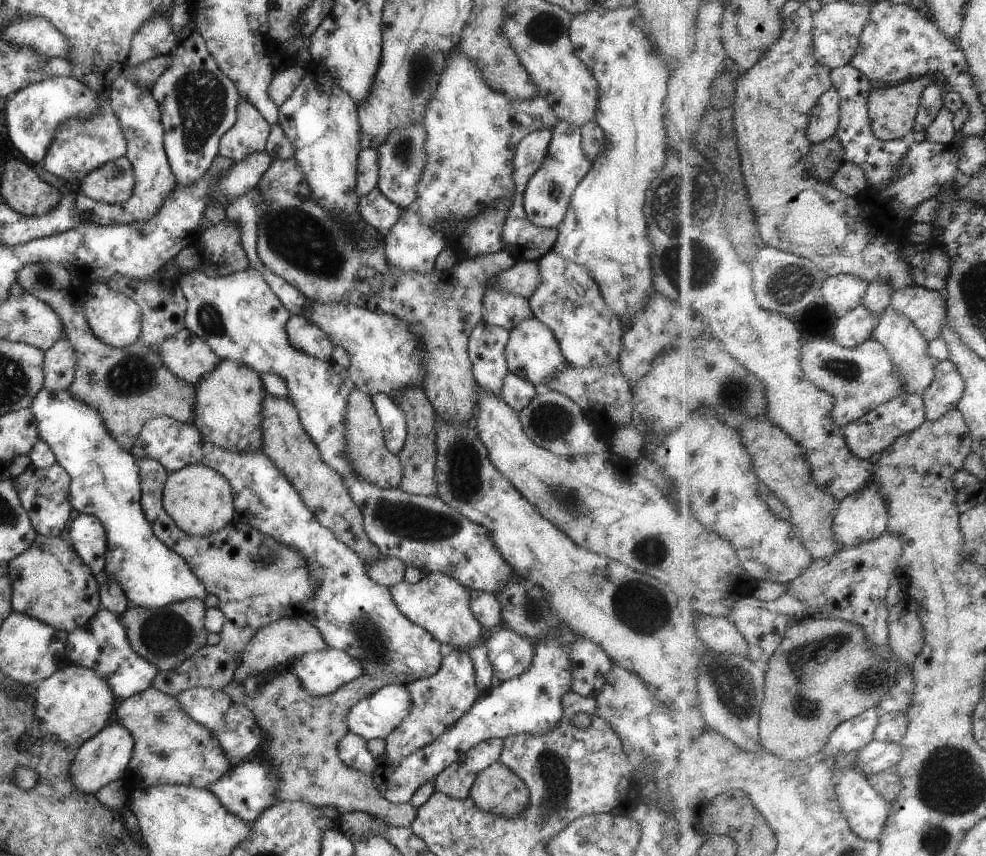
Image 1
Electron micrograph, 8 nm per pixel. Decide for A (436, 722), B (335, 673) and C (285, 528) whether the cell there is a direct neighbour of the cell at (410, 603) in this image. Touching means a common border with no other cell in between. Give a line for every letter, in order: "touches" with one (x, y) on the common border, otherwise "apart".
A: touches (463, 643)
B: apart
C: touches (409, 620)

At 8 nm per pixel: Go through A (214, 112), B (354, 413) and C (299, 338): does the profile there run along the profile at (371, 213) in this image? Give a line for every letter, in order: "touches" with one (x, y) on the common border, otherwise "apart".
A: apart
B: apart
C: apart

